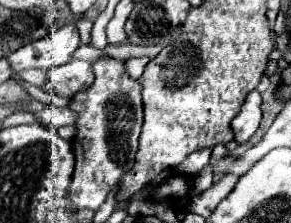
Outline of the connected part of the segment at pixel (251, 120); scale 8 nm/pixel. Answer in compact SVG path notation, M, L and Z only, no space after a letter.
M253 90L247 96L241 112L231 122L235 142L245 144L255 134L255 130L259 128L259 122L261 122L261 96L257 90Z

